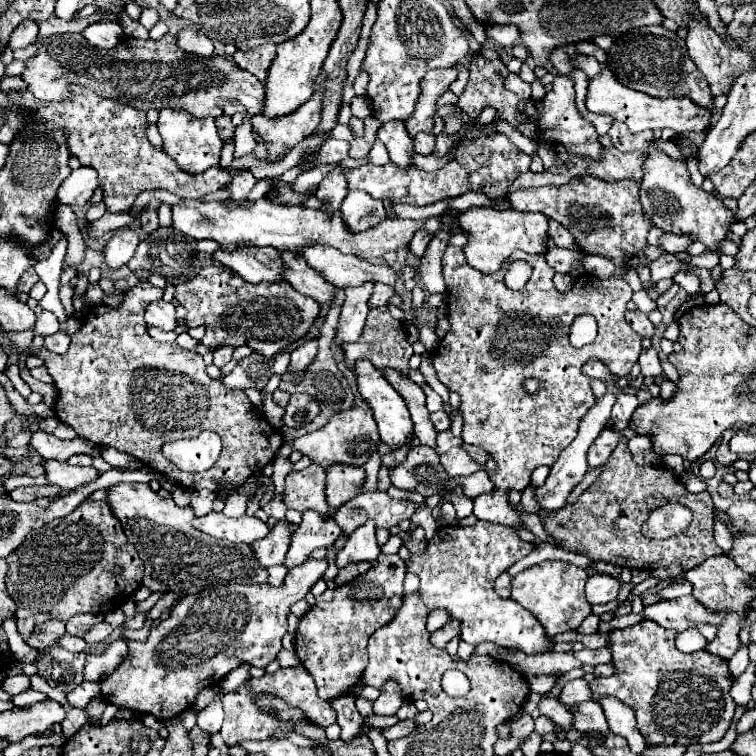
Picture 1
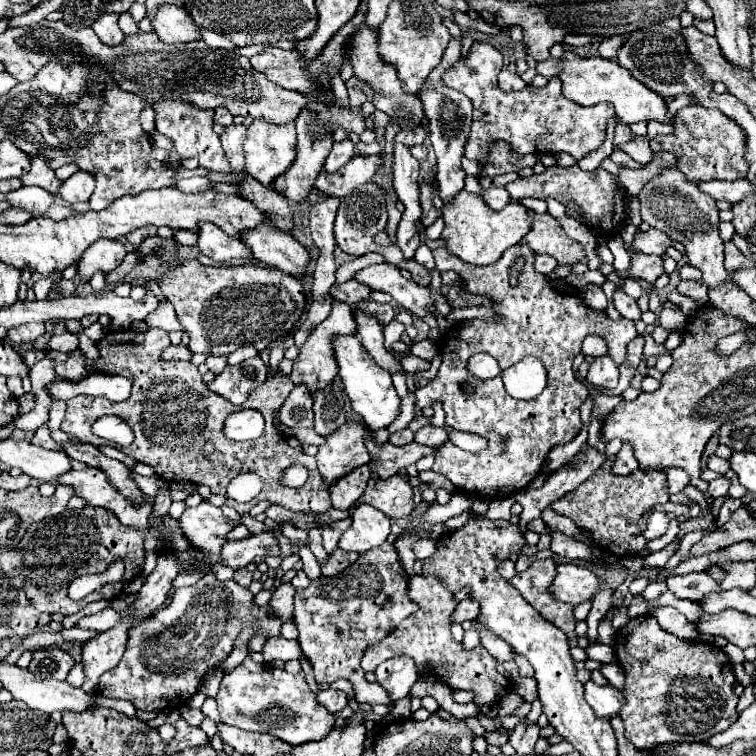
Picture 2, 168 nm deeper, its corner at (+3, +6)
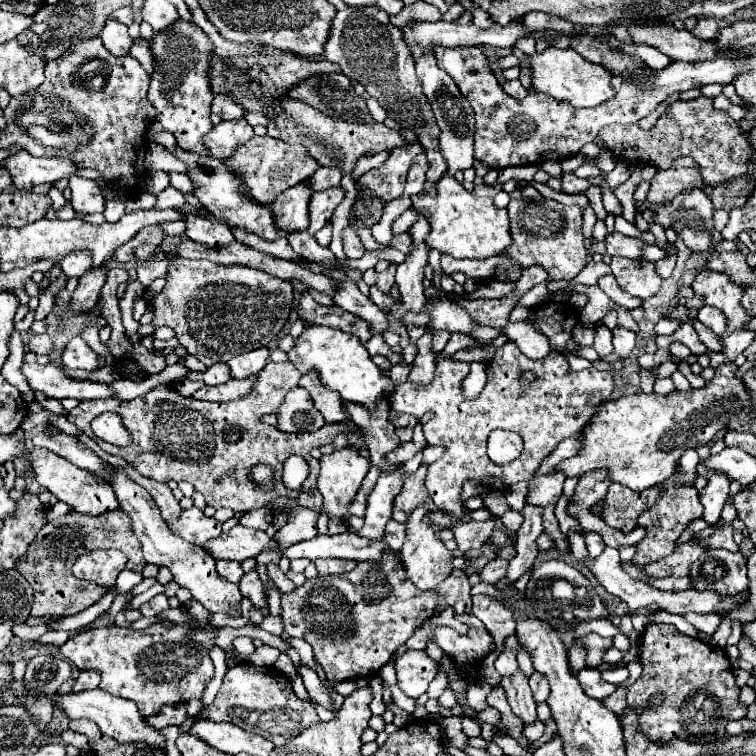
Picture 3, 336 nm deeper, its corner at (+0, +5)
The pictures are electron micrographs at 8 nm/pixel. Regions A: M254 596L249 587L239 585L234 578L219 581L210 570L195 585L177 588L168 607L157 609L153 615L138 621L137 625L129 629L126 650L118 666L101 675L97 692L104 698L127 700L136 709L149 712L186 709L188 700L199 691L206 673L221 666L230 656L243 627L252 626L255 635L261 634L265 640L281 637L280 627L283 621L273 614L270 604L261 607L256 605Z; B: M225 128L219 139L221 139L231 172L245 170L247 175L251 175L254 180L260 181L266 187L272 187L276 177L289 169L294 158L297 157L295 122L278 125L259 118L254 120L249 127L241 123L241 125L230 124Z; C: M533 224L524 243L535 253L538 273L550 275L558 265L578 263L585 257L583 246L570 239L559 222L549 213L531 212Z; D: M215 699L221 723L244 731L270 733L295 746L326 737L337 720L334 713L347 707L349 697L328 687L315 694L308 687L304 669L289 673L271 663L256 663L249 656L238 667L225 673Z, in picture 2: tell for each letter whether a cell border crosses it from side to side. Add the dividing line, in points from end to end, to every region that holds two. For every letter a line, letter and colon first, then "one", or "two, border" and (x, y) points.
A: one
B: two, border (248, 127), (242, 145), (245, 155), (245, 169)
C: two, border (535, 254), (546, 253), (552, 256), (558, 264)
D: two, border (316, 694), (315, 698), (333, 714)

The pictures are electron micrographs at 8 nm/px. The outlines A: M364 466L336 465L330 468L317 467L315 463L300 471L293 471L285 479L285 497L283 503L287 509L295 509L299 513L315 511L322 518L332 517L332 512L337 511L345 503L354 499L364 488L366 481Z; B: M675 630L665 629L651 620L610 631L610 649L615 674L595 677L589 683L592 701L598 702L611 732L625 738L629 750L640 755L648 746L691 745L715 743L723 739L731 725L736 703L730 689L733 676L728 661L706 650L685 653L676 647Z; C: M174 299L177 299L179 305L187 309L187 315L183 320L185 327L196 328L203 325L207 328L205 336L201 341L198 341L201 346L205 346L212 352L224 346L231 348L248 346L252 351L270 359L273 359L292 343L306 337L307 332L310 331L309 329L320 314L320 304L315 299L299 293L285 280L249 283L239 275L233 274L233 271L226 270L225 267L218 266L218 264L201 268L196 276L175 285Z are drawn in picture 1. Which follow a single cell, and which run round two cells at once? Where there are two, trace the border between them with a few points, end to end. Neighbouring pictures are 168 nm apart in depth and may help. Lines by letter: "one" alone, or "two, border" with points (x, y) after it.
A: two, border (326, 468), (324, 495), (332, 511)
B: two, border (598, 701), (603, 695), (611, 694), (628, 704), (634, 711), (634, 724), (647, 746)
C: one

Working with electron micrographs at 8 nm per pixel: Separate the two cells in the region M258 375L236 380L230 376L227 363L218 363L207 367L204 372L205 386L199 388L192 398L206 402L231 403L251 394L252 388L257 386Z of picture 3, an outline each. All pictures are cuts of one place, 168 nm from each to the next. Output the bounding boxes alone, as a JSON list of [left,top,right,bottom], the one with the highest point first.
[[203,363,231,386],[192,375,258,403]]

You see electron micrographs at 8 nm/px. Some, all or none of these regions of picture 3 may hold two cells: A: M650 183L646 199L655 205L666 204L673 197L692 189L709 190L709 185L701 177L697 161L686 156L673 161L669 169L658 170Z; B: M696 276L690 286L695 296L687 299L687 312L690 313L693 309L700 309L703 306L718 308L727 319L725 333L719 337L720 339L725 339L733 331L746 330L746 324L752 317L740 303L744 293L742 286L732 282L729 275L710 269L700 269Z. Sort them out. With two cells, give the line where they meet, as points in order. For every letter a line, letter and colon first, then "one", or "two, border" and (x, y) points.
A: one
B: one

